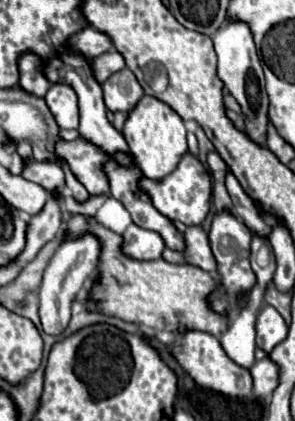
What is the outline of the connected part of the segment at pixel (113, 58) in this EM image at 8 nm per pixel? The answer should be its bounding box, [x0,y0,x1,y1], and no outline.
[92,51,124,85]

